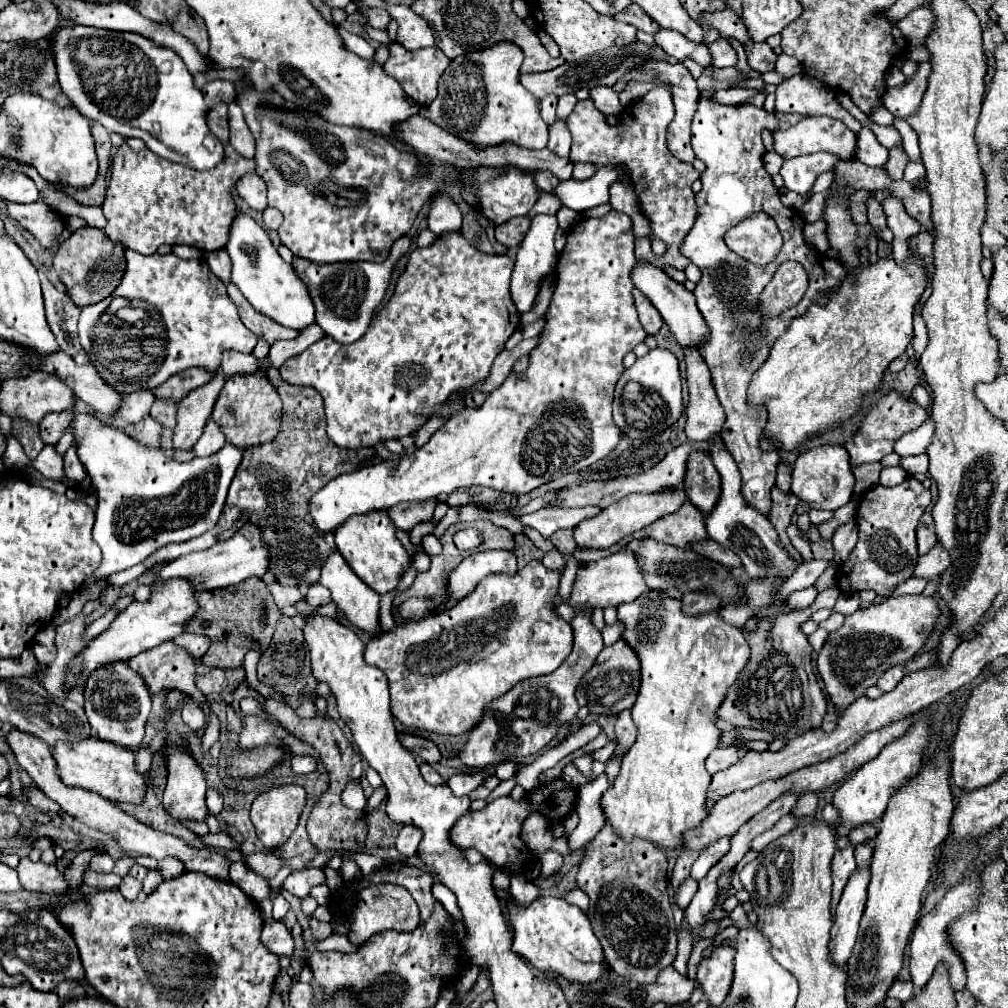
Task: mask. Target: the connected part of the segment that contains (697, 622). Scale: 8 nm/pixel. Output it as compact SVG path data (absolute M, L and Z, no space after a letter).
M650 589L648 595L644 595L644 599L636 599L636 603L618 605L618 621L624 625L624 641L632 645L640 659L640 691L632 707L638 737L622 761L614 787L606 791L600 801L614 831L624 841L642 837L656 845L680 849L682 833L698 827L708 815L704 811L704 803L710 773L706 771L704 761L720 741L722 731L716 727L716 713L728 693L728 687L738 681L740 671L750 657L750 645L746 643L742 629L726 623L718 611L686 615L682 613L680 599L666 597L664 591L656 589Z

